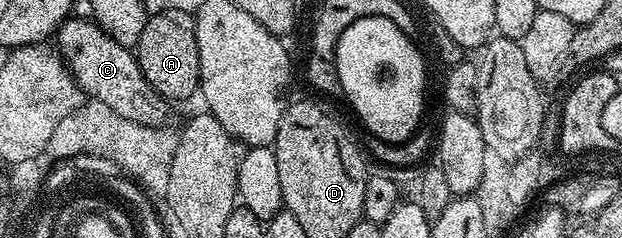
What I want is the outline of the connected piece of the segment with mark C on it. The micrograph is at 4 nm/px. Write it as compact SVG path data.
M70 16L62 23L55 34L55 43L63 44L66 52L69 52L69 58L72 58L73 65L77 67L82 84L109 100L109 104L114 105L125 123L137 127L157 123L153 118L153 108L161 99L143 75L136 56L132 52L121 52L118 42L100 25L93 25L89 19L77 16Z

